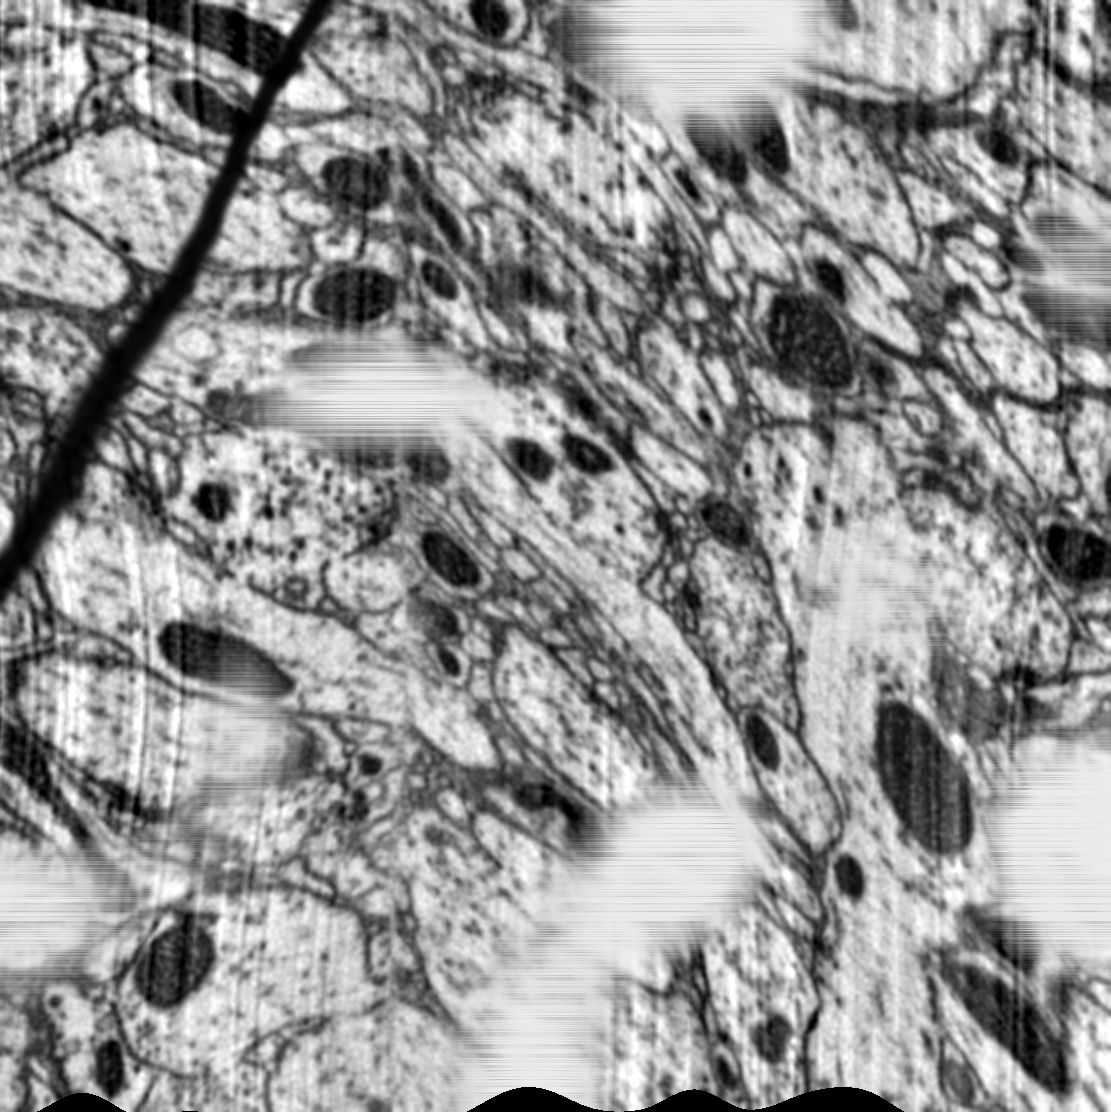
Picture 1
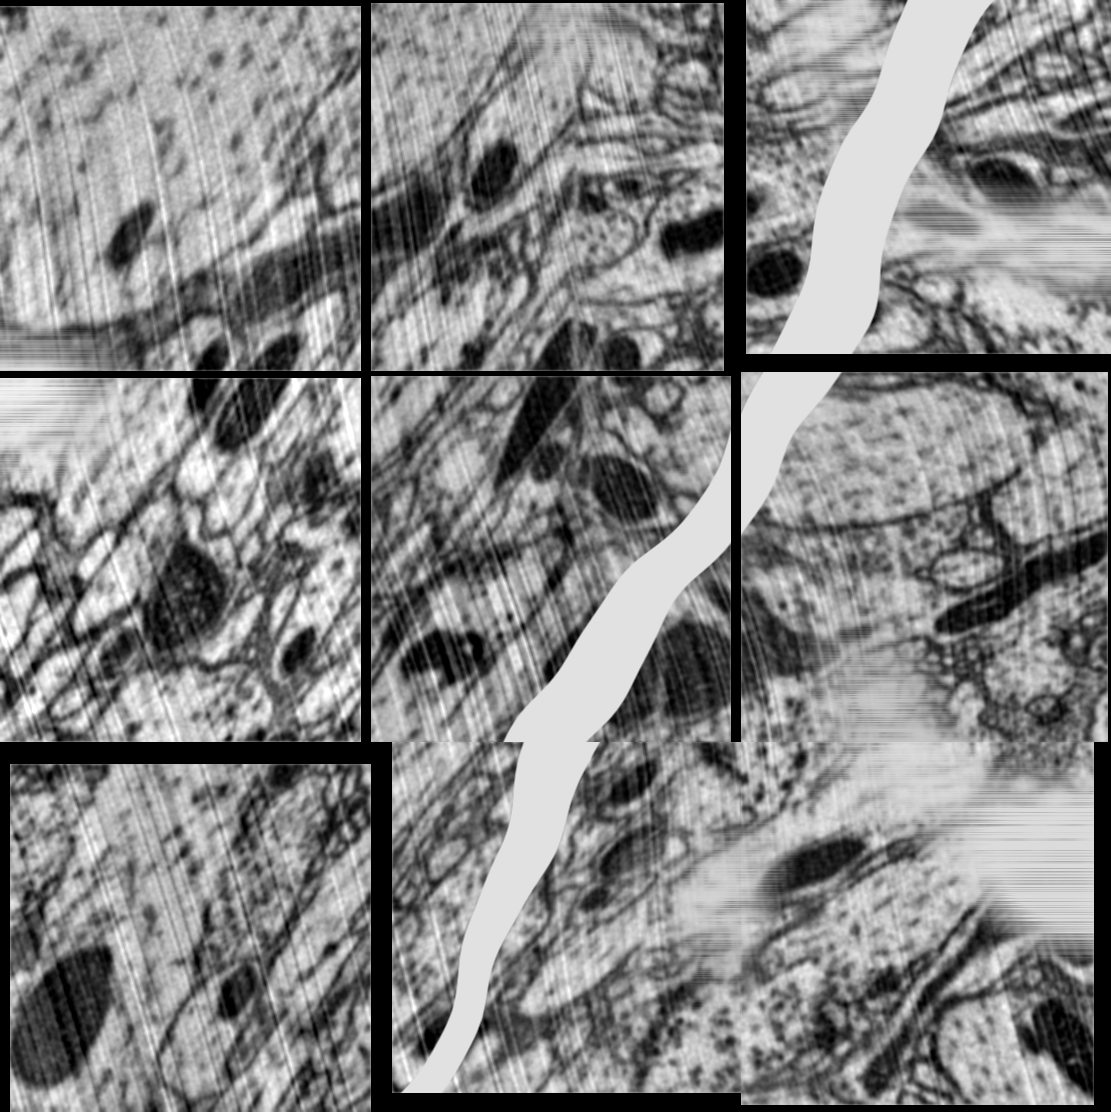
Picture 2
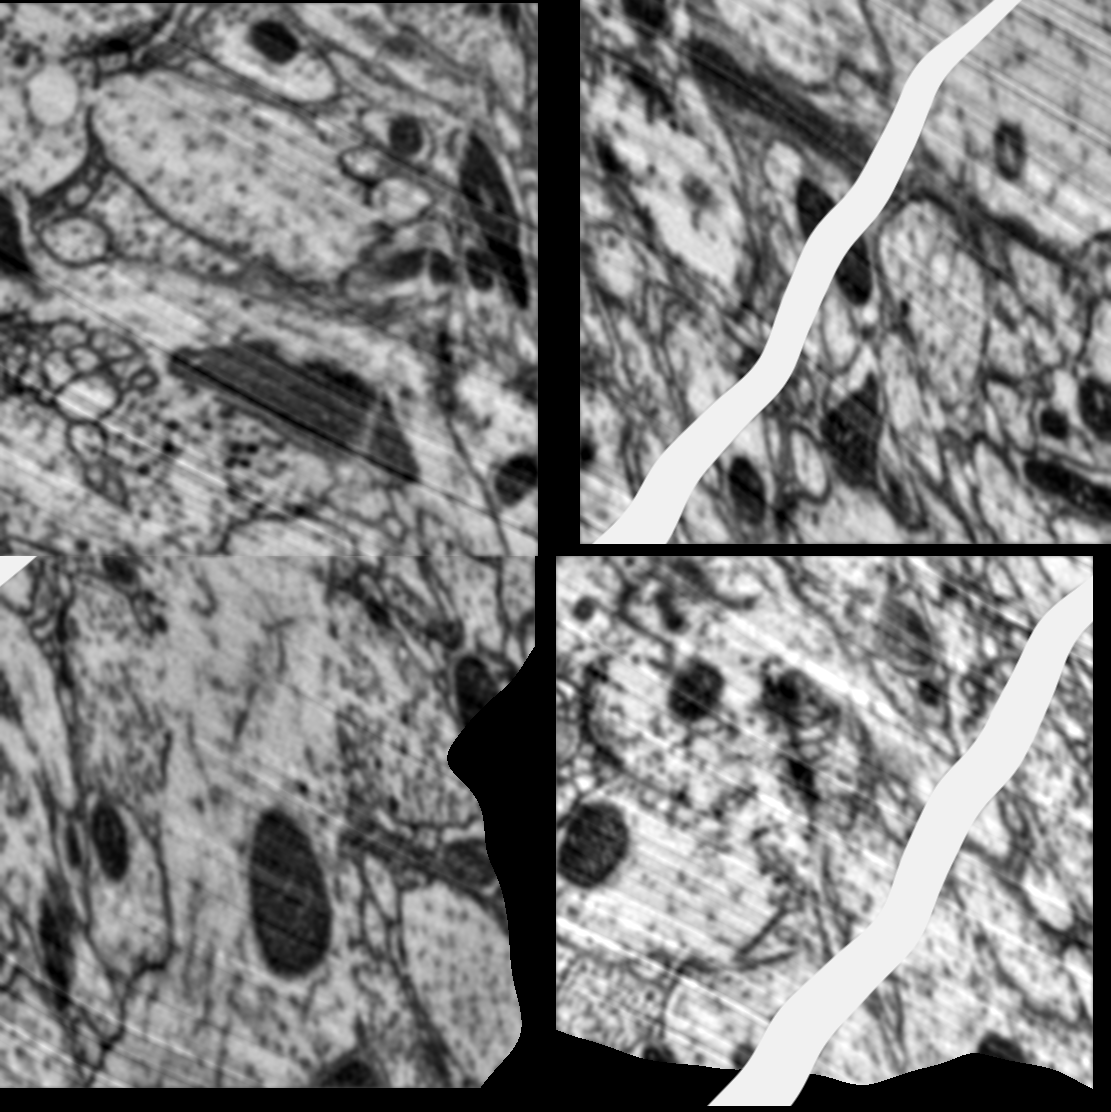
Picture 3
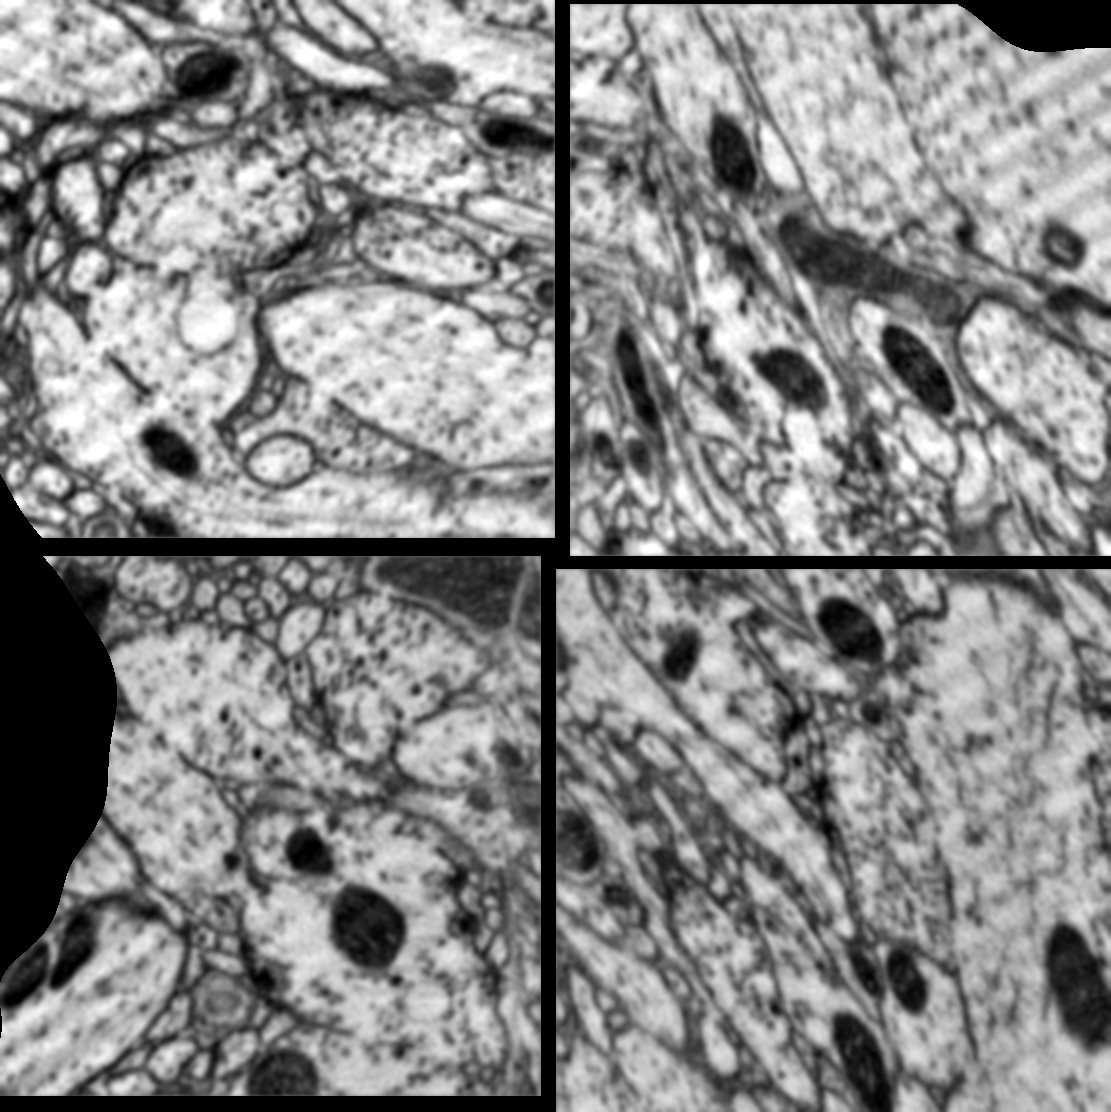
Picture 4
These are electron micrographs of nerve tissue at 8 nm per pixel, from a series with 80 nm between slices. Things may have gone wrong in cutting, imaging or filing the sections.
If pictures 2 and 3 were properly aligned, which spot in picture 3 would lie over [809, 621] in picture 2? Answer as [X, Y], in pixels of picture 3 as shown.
[205, 335]

